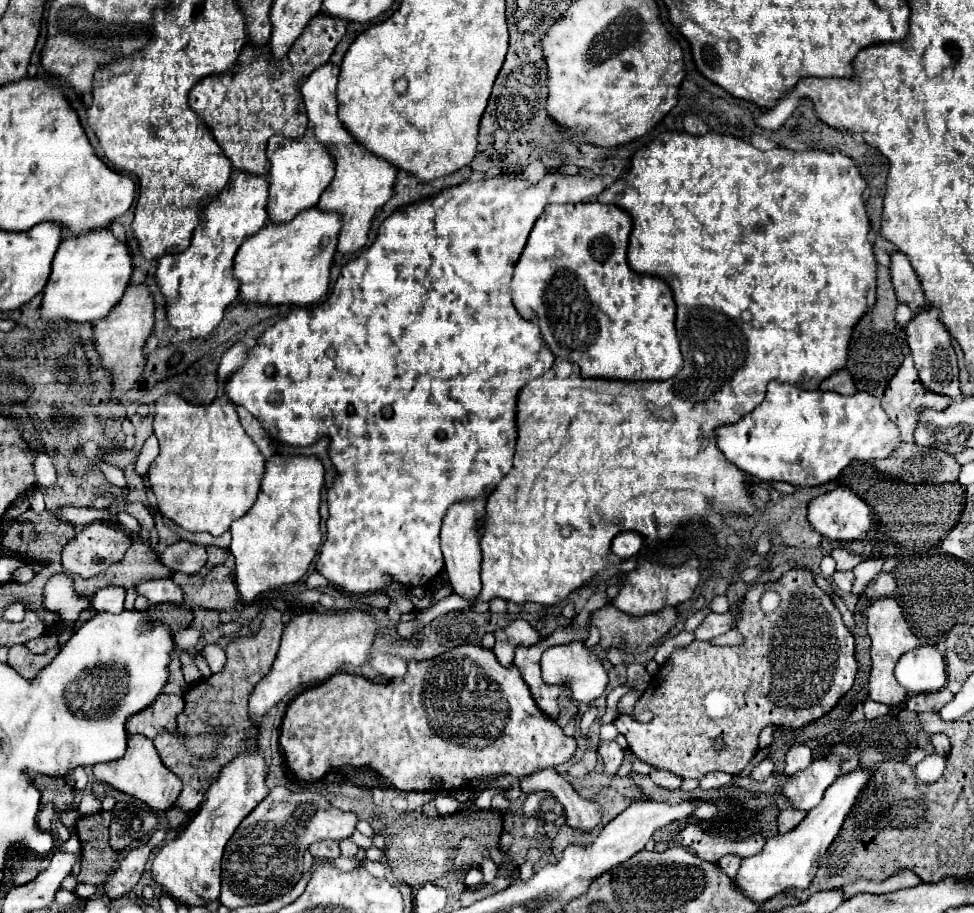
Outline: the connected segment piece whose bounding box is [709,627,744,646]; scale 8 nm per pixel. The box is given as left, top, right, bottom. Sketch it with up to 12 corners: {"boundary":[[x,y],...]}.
{"boundary":[[734,627],[709,642],[712,645],[738,645],[744,641]]}

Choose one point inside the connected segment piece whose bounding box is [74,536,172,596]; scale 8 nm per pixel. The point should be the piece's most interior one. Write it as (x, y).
(142, 562)

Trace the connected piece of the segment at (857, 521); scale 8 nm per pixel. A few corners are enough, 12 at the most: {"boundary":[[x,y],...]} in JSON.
{"boundary":[[850,488],[808,506],[816,532],[840,542],[868,538],[872,510]]}

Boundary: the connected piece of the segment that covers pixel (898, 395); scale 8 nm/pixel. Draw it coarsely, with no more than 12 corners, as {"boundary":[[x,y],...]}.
{"boundary":[[908,354],[890,380],[882,408],[905,443],[914,441],[920,410],[954,400],[926,392]]}

